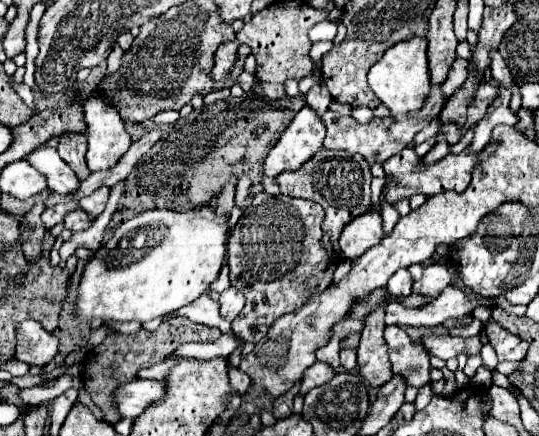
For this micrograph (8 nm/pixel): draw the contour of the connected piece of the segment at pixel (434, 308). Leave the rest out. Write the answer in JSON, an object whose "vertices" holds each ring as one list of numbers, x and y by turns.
{"vertices":[[448,286,436,300,418,306,418,308,408,308,400,302,390,302,386,306,386,324,400,324,400,326,438,326,446,318,452,316,462,316,474,310,474,306,484,304,484,306,494,306,494,300,490,298,480,298,480,300,470,300,464,296,462,290]]}

